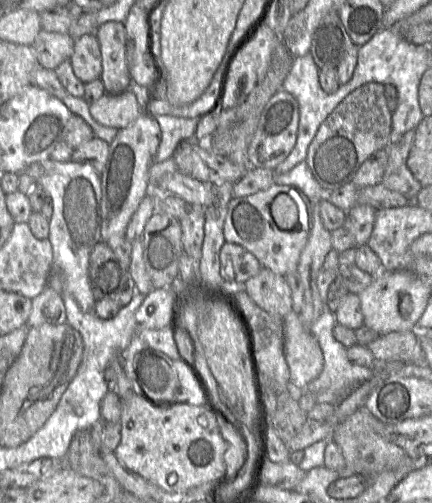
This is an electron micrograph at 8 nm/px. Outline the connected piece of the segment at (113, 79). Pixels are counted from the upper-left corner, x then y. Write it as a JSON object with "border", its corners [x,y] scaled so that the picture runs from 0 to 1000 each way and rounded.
{"border":[[[250,42],[218,66],[227,78],[236,145],[245,185],[278,187],[299,177],[306,159],[292,121],[292,60],[285,44]]]}

